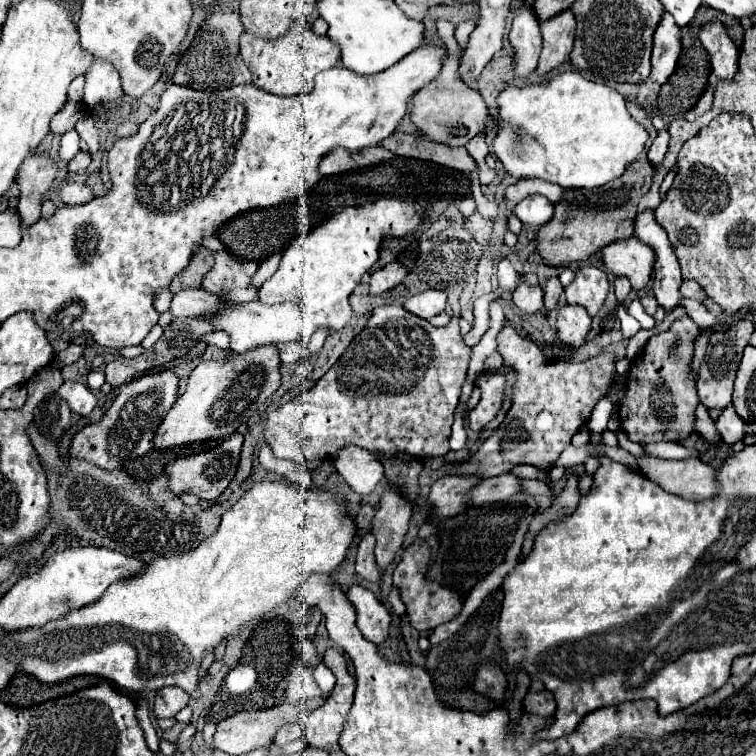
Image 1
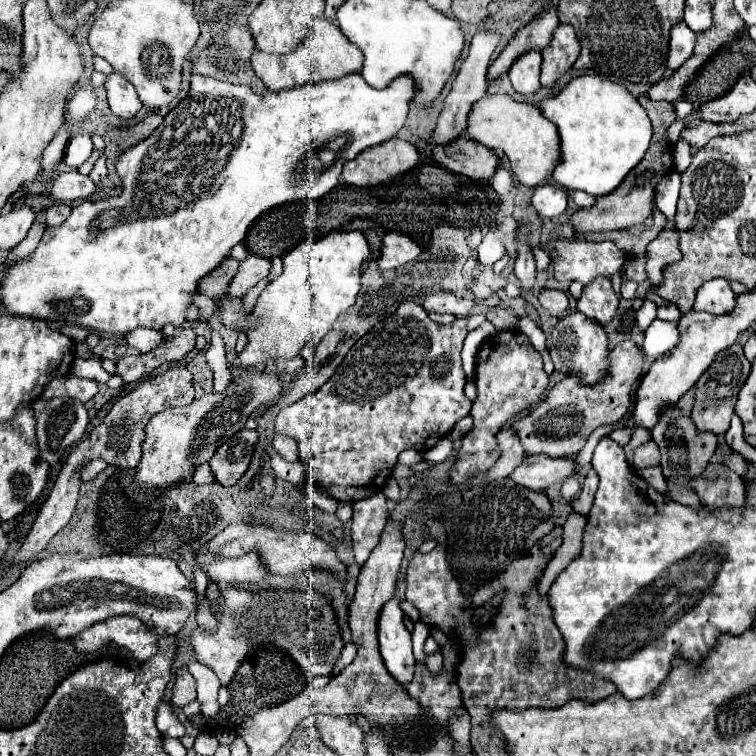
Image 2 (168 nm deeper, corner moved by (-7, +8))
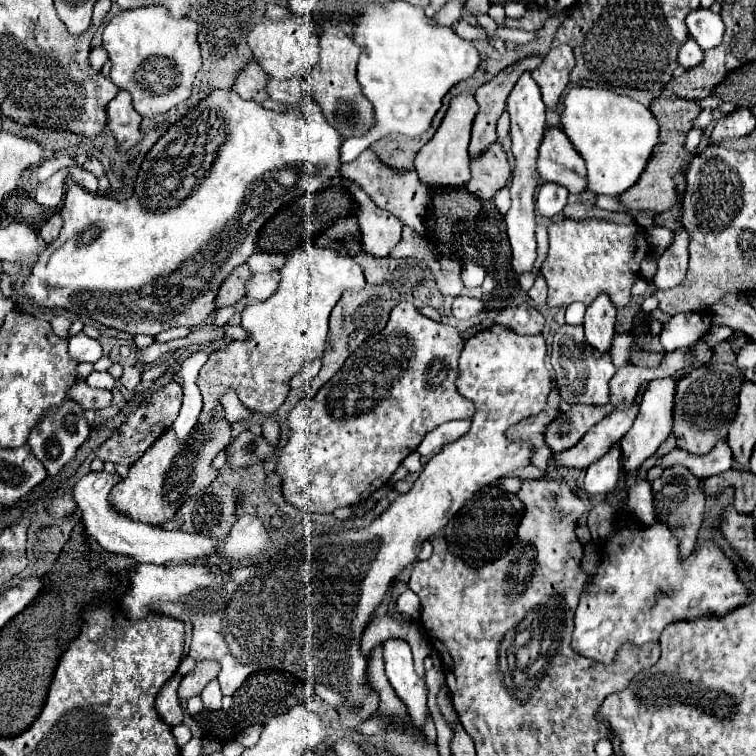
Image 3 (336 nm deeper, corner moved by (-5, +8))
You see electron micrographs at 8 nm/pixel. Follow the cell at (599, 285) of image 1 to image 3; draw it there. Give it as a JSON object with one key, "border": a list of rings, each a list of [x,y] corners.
{"border":[[[603,293],[587,307],[585,313],[585,339],[587,343],[605,353],[611,349],[611,339],[613,339],[613,331],[615,331],[615,309],[613,303],[609,301],[609,297],[605,297]]]}

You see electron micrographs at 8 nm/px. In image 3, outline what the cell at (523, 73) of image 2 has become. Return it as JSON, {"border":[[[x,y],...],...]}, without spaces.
{"border":[[[525,73],[517,85],[513,87],[513,91],[507,97],[507,111],[511,115],[511,151],[515,157],[515,171],[513,171],[513,179],[509,185],[511,191],[511,209],[505,215],[505,223],[507,223],[507,235],[509,235],[509,243],[511,243],[511,251],[513,251],[513,269],[515,273],[527,273],[533,269],[535,257],[537,257],[537,245],[535,245],[535,189],[541,181],[539,173],[537,173],[537,149],[543,141],[543,133],[545,133],[545,105],[541,99],[541,91],[539,85],[533,81],[531,73]]]}

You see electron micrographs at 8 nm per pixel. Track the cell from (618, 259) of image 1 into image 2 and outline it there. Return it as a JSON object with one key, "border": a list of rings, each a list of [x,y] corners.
{"border":[[[675,229],[671,231],[661,231],[649,245],[647,245],[647,263],[645,263],[645,273],[647,279],[653,285],[661,283],[663,277],[663,267],[669,263],[675,263],[681,259],[681,251],[677,247],[679,243],[679,235],[675,233]]]}

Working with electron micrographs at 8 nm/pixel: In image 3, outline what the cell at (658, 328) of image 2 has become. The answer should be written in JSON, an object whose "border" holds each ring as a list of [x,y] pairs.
{"border":[[[679,313],[677,317],[671,317],[669,323],[663,327],[659,340],[666,351],[671,352],[675,350],[673,345],[691,345],[693,331],[705,331],[705,329],[709,329],[709,325],[711,325],[711,321],[707,315]]]}

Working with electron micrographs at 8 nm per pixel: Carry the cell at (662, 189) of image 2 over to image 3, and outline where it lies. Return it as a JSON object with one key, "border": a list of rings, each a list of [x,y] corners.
{"border":[[[663,225],[651,227],[647,231],[649,231],[649,245],[653,247],[655,253],[663,253],[669,247],[669,243],[675,239],[673,231],[667,229],[667,227],[663,227]]]}

